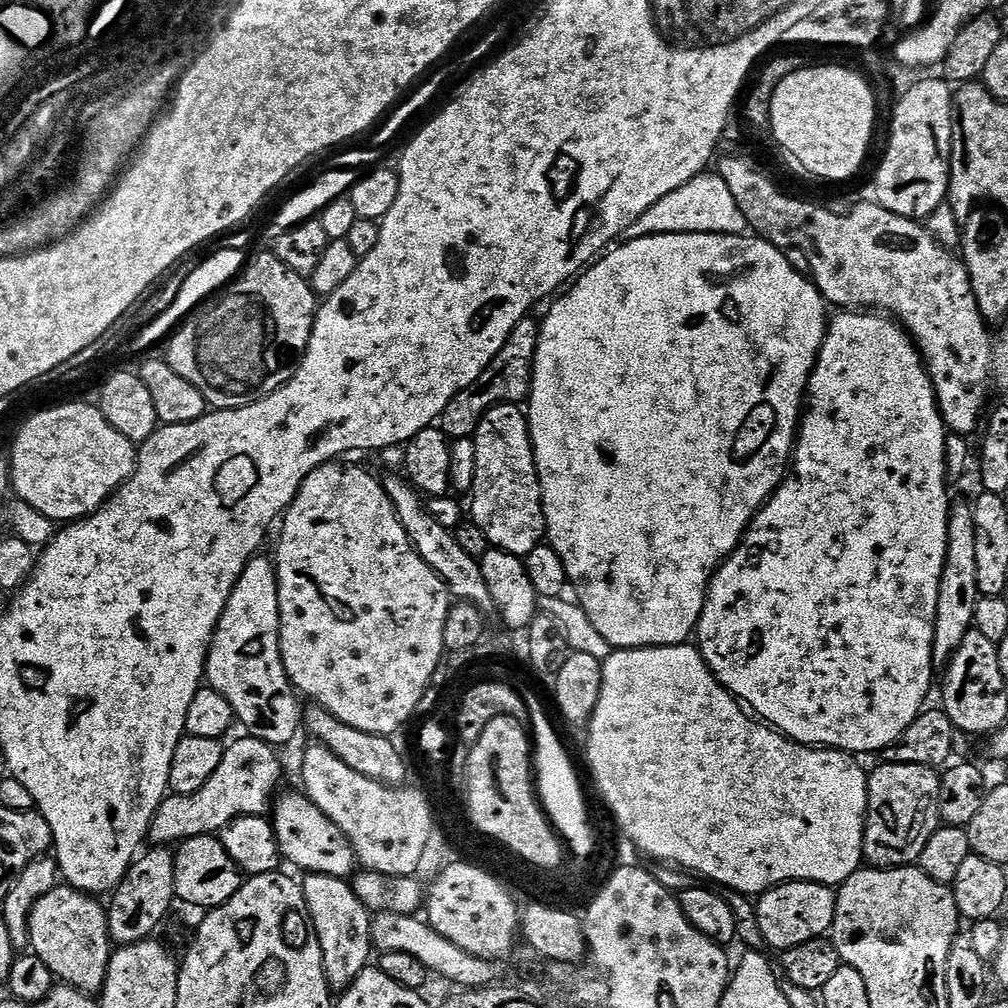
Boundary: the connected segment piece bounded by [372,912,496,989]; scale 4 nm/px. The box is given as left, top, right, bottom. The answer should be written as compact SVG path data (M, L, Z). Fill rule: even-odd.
M393 912L377 913L372 922L373 947L380 952L401 951L406 954L413 954L422 962L422 966L428 968L429 973L441 976L444 980L453 980L456 986L461 989L483 988L491 985L496 976L493 961L483 960L474 954L466 954L458 946L446 942L442 934L438 934L423 919L415 915L394 914Z

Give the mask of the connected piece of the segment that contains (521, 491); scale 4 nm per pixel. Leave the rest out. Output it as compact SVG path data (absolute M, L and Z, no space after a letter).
M495 404L481 418L476 427L476 469L470 499L472 499L471 523L486 534L489 545L501 548L515 556L525 558L542 544L546 536L544 504L540 500L540 476L536 472L536 459L532 449L532 435L528 429L525 409L519 404Z

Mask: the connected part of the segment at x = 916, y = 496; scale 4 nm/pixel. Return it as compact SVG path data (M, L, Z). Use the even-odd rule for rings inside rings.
M844 310L839 314L841 316L831 317L812 376L808 379L806 407L798 425L790 467L771 498L760 507L748 525L740 545L712 575L694 640L716 681L727 688L741 705L751 709L763 723L784 733L789 740L797 744L835 748L838 752L849 754L880 754L899 739L925 710L924 699L932 688L934 618L938 610L938 586L946 562L950 515L950 479L946 462L949 431L944 426L924 359L907 331L891 315L876 310Z

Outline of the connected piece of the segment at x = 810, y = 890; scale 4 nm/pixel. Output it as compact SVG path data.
M790 880L768 889L755 901L756 921L765 945L783 950L802 946L814 938L831 933L836 913L836 892L829 885L809 880Z

